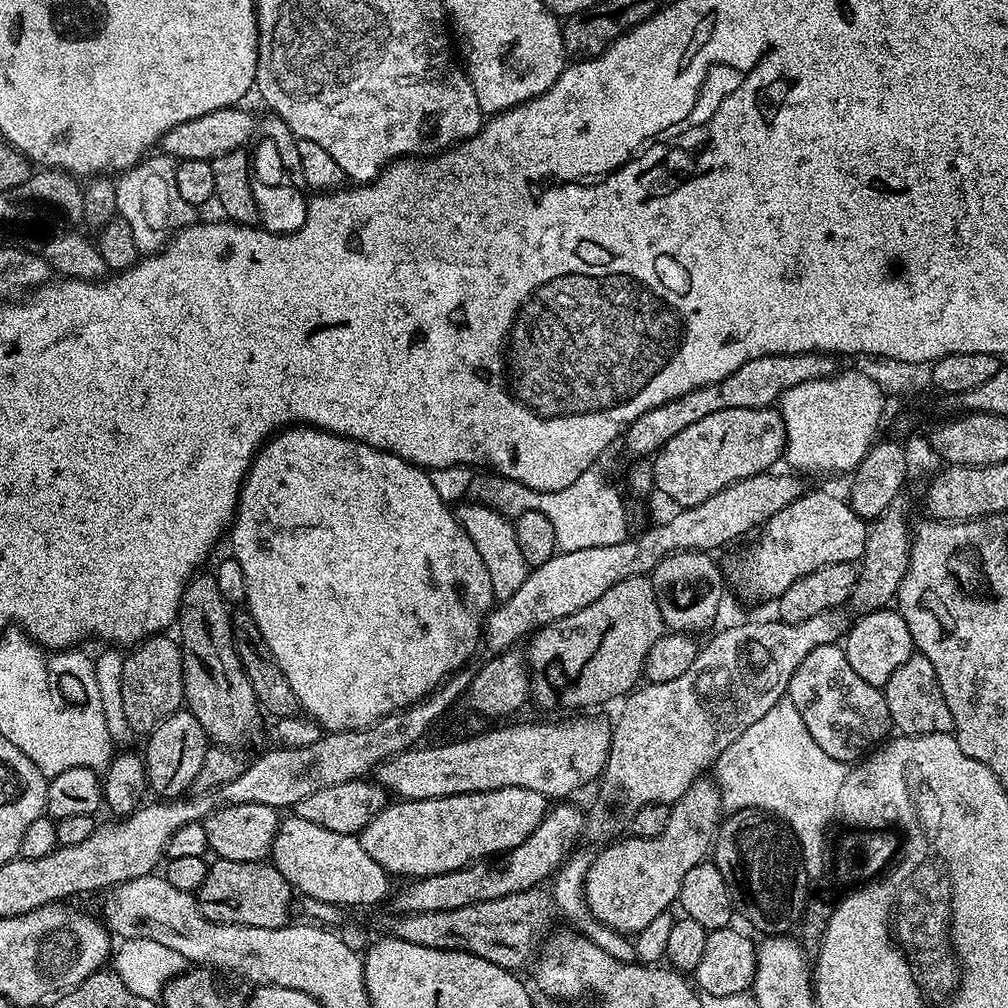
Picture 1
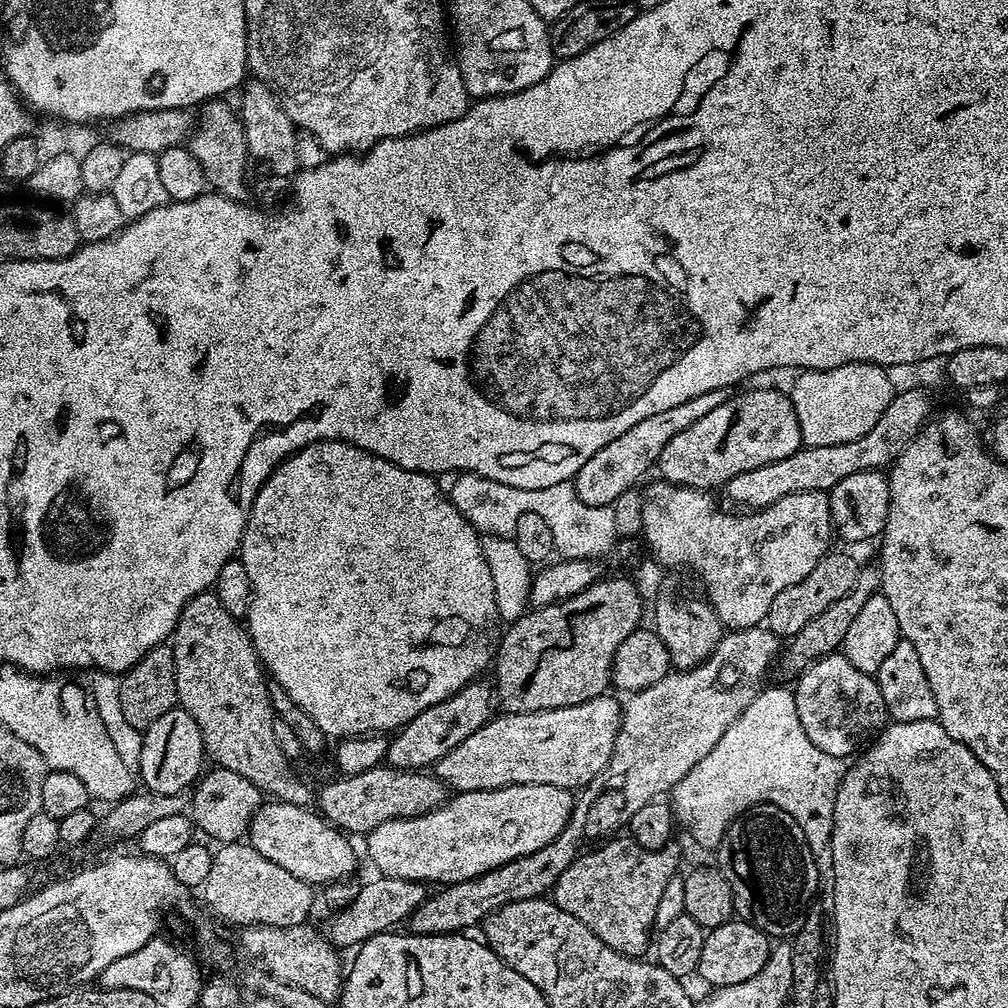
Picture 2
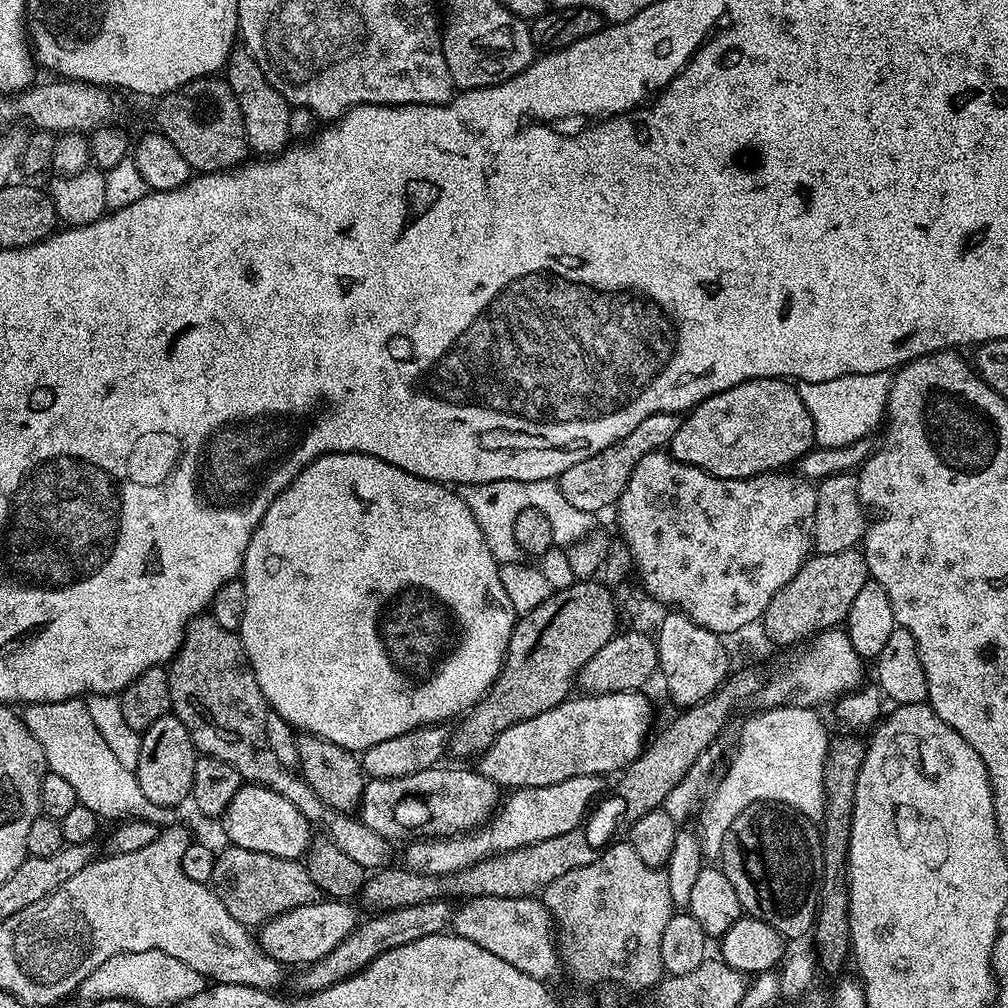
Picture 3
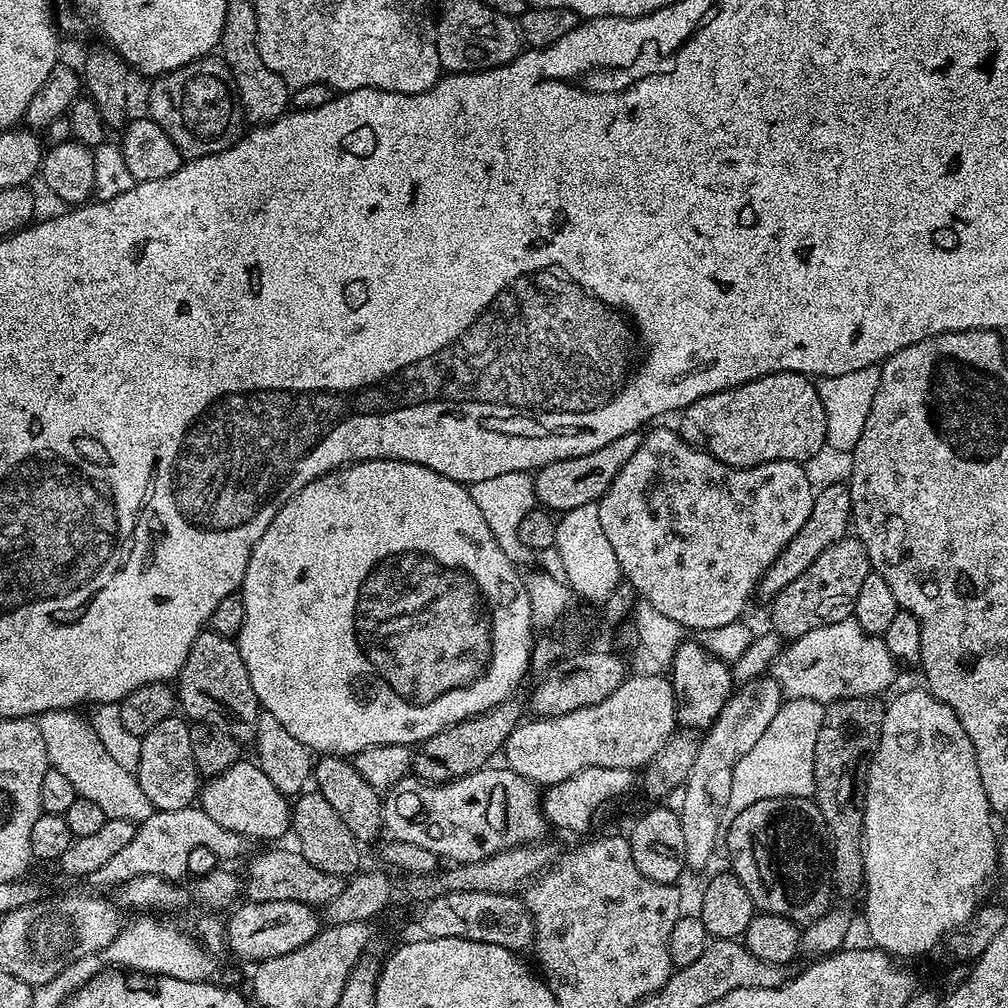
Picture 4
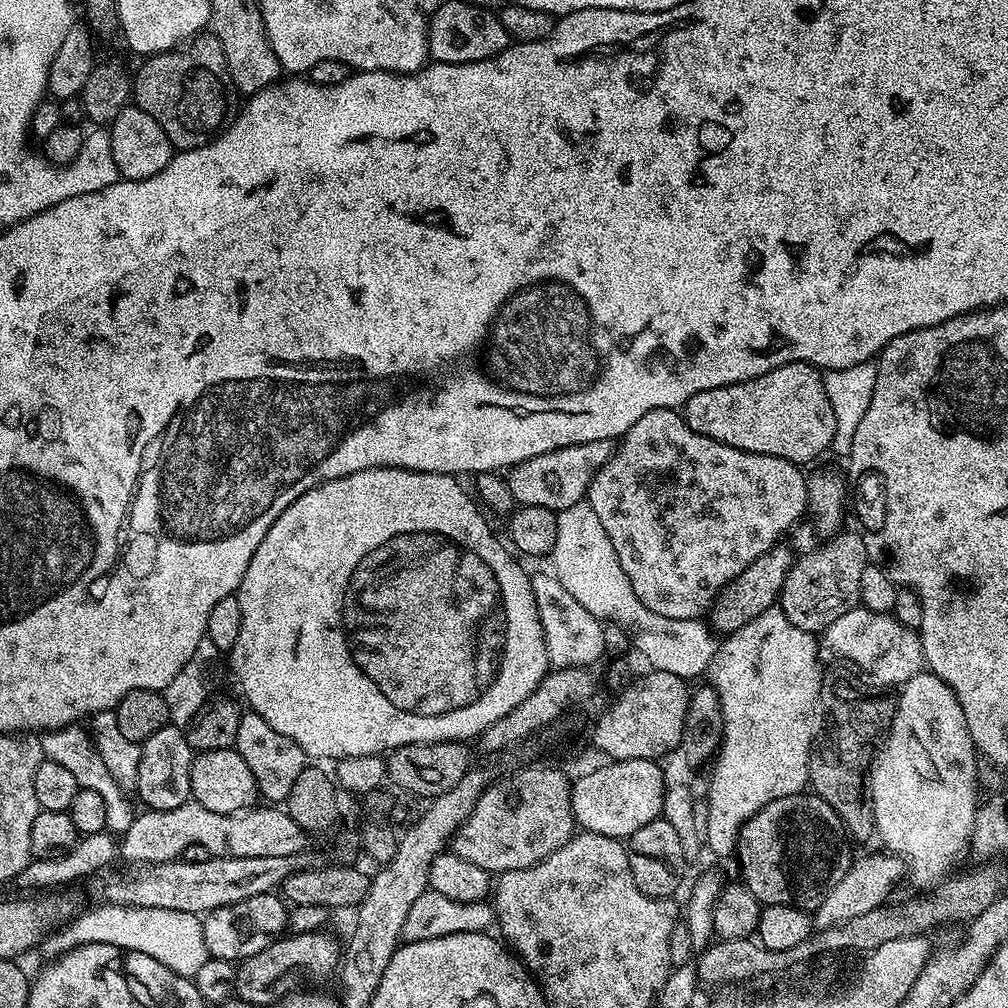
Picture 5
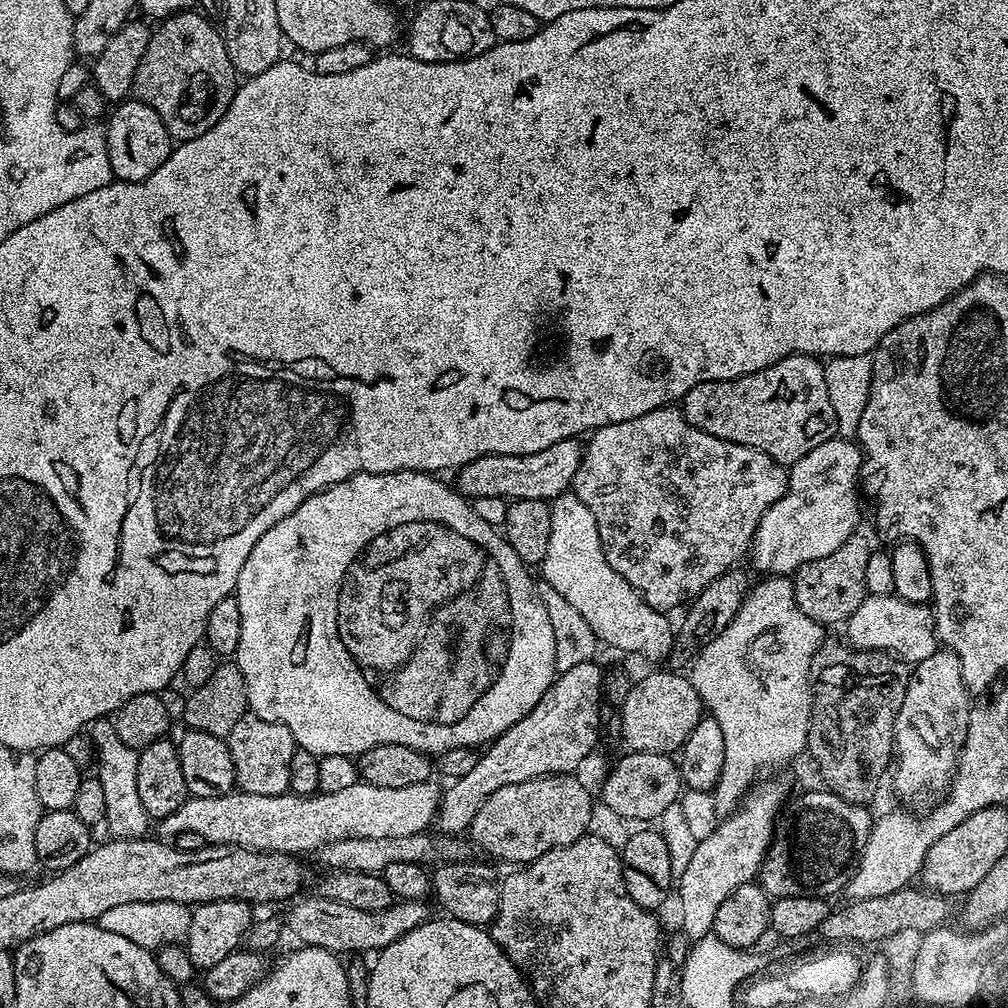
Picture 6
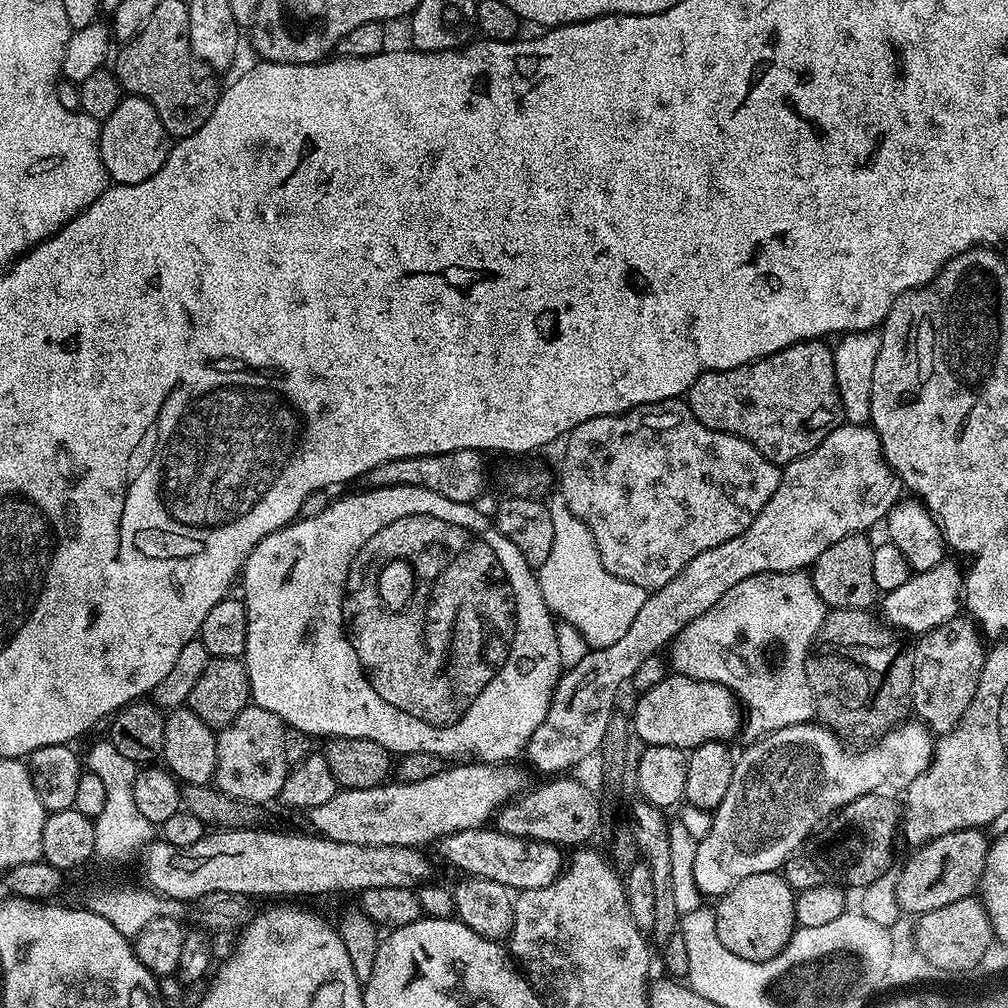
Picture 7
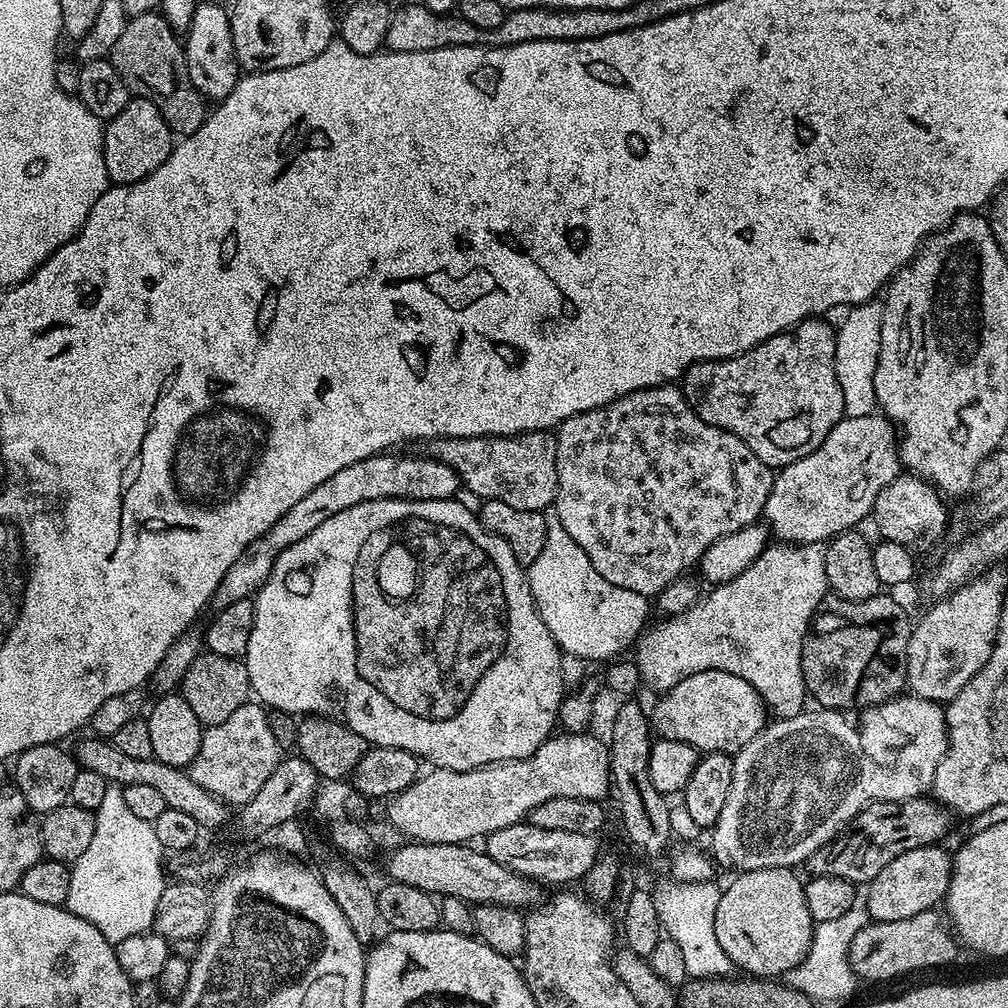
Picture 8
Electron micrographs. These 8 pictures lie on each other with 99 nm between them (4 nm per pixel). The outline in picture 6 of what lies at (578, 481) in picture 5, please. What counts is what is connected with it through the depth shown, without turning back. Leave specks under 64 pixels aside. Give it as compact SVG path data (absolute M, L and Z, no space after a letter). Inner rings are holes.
M576 438L554 442L554 446L546 446L546 450L538 450L538 454L483 456L461 466L455 473L454 484L461 496L471 498L473 501L488 499L504 500L503 502L513 500L551 502L571 489L572 479L583 456L581 441Z

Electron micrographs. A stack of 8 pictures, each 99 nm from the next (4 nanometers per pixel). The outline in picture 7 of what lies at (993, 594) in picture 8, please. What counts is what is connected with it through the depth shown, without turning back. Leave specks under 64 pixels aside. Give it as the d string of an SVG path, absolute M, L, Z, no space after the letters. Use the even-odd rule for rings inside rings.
M953 618L947 620L942 626L938 626L932 632L923 633L919 637L920 645L916 644L913 654L914 678L912 679L912 699L910 701L911 711L916 712L915 719L923 724L925 728L936 734L952 731L962 718L962 714L968 709L972 696L982 674L986 646L982 641L981 633L971 619Z

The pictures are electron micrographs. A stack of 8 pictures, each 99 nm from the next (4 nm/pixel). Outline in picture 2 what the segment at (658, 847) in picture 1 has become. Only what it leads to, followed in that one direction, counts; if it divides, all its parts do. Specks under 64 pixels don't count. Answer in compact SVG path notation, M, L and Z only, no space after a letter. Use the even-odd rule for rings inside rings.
M620 838L609 839L601 843L601 848L577 856L562 872L550 896L559 908L590 926L606 946L624 956L640 958L647 953L648 939L653 939L658 902L662 902L662 892L677 875L680 852L675 846L644 848L631 838L616 839Z

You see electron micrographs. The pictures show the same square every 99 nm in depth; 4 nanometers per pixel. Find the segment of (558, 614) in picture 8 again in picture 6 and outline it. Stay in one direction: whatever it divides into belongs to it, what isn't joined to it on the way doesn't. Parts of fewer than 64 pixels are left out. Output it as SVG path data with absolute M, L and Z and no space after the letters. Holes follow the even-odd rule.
M571 490L562 493L551 501L550 507L550 546L546 550L546 558L542 565L542 579L550 582L582 618L594 630L597 641L601 645L609 644L612 648L617 648L620 652L637 652L640 656L645 656L648 660L660 660L669 655L674 648L674 628L668 625L668 616L665 613L656 611L644 601L638 590L606 562L606 554L602 550L602 538L598 534L598 522L594 522L594 514L586 510L586 506L576 497Z

